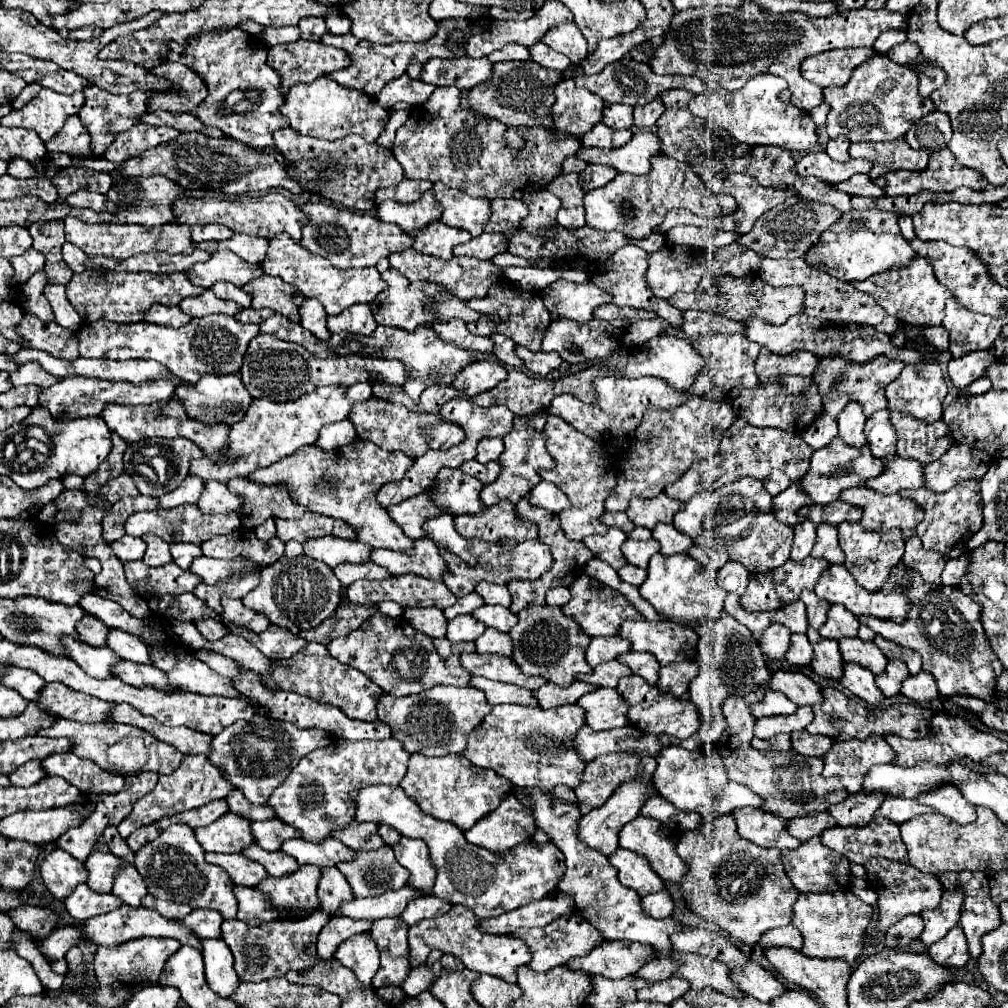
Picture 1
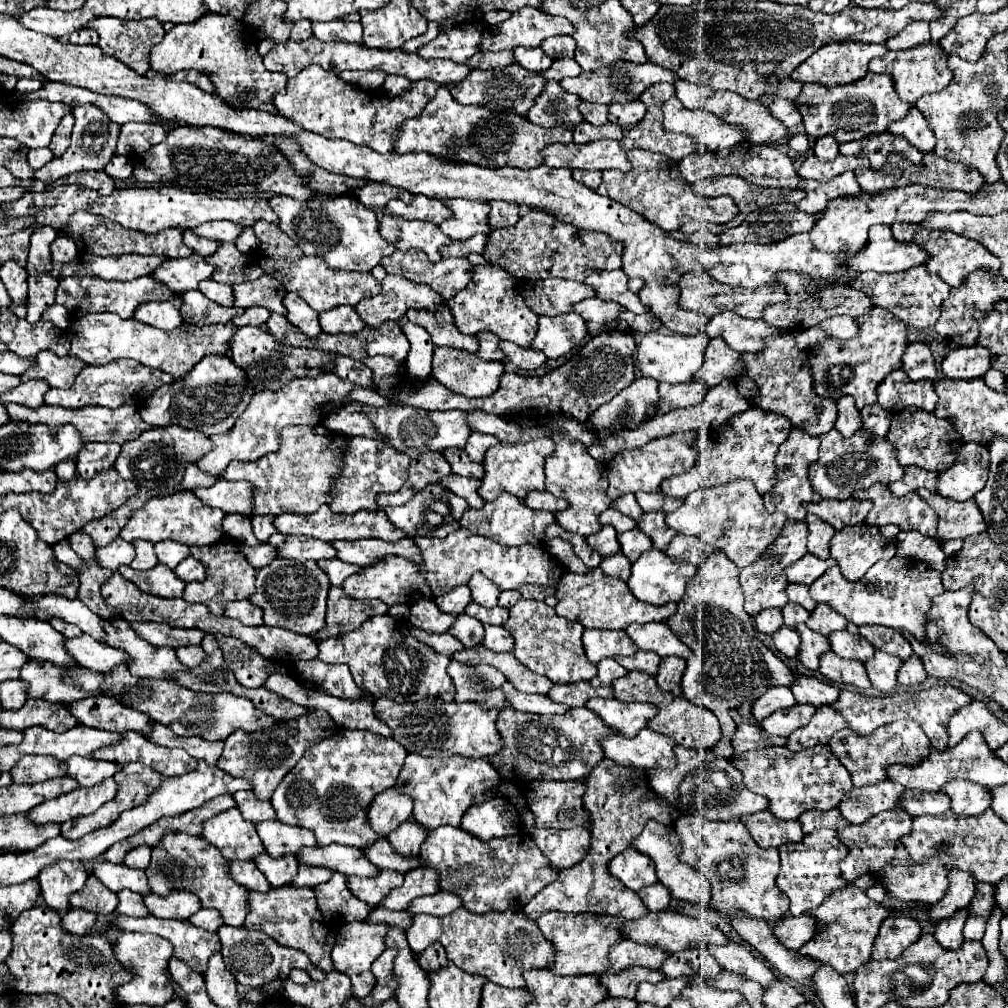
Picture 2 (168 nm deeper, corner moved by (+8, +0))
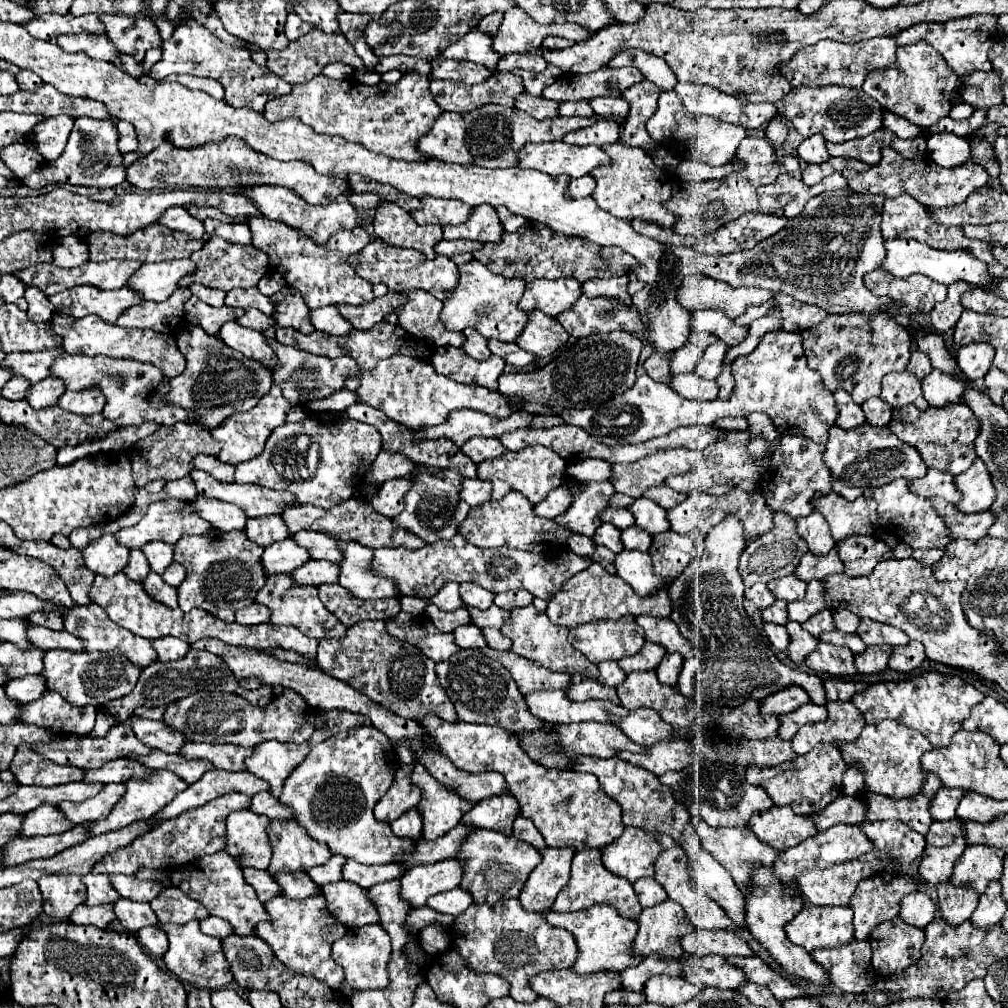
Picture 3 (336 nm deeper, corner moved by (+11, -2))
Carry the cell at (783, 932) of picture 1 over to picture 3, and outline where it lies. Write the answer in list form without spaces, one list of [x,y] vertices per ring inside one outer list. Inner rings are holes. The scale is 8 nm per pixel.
[[[807,903],[805,909],[785,925],[785,933],[791,943],[805,951],[835,947],[849,943],[855,937],[851,919],[849,907],[819,907]]]

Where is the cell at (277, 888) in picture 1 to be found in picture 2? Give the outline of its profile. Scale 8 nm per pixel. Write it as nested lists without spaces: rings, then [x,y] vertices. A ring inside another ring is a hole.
[[[300,865],[298,875],[294,877],[292,885],[296,887],[314,887],[320,883],[326,883],[332,877],[332,869],[326,867],[312,867],[312,865]]]

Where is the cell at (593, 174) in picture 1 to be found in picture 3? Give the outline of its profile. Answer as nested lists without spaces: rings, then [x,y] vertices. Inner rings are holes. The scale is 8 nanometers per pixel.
[[[585,175],[585,177],[579,177],[579,179],[571,179],[569,183],[569,195],[571,197],[587,197],[591,195],[595,189],[595,179],[591,175]]]

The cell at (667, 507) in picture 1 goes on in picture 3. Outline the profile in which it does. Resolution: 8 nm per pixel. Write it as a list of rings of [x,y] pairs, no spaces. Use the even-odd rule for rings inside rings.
[[[659,485],[659,487],[647,489],[647,491],[643,493],[643,497],[655,501],[655,503],[661,505],[663,509],[671,509],[671,507],[675,507],[677,503],[684,501],[687,495],[675,493],[675,491],[671,491],[671,487],[667,487],[667,485]]]

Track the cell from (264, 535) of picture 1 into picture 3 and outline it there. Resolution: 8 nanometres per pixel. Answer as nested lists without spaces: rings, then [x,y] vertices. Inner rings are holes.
[[[267,515],[267,517],[255,517],[255,519],[247,519],[247,527],[245,527],[247,537],[261,545],[267,547],[279,539],[289,537],[287,525],[283,523],[281,515]]]

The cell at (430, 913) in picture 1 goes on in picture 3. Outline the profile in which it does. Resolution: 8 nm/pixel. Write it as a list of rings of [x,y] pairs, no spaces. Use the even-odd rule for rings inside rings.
[[[455,887],[451,891],[443,891],[437,895],[431,895],[427,899],[427,907],[435,909],[437,913],[449,913],[449,915],[459,915],[471,905],[471,895],[467,895],[463,889]]]

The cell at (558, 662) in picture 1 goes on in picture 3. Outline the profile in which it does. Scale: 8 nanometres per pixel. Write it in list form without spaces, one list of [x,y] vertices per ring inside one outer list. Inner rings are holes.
[[[535,605],[511,609],[509,619],[501,627],[501,633],[513,641],[513,649],[511,649],[513,653],[517,653],[517,655],[521,655],[529,661],[539,663],[539,665],[547,667],[549,671],[561,671],[561,673],[569,673],[569,675],[583,675],[583,677],[591,677],[591,679],[597,679],[597,675],[599,675],[597,665],[593,665],[581,651],[575,651],[575,647],[569,643],[569,639],[567,639],[569,627],[551,623],[547,613],[537,611]]]

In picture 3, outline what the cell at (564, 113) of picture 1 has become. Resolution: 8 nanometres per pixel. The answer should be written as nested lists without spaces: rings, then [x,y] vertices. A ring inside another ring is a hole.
[[[523,93],[515,101],[515,107],[519,111],[525,111],[527,115],[531,115],[535,119],[551,119],[551,117],[557,117],[559,115],[559,103],[557,101],[551,101],[551,99],[545,99],[543,95],[535,97],[535,95]]]

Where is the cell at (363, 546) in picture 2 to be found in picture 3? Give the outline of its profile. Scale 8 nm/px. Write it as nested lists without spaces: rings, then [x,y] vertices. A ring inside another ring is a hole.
[[[299,531],[293,537],[297,543],[307,547],[307,551],[311,551],[311,559],[325,559],[331,563],[343,561],[343,549],[339,545],[339,539],[333,539],[331,535],[315,531],[303,531],[303,533]]]

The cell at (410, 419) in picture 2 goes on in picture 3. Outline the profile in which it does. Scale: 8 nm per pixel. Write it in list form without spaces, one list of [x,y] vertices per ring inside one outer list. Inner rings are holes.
[[[459,409],[459,411],[453,411],[445,423],[435,425],[435,427],[421,427],[413,431],[413,435],[419,441],[445,437],[453,441],[457,447],[461,447],[471,437],[499,437],[507,431],[527,427],[531,425],[531,421],[533,421],[533,415],[527,411],[515,411],[507,419],[495,419],[487,413]]]

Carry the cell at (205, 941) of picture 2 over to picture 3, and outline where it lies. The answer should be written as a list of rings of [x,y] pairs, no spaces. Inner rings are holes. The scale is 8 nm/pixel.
[[[189,921],[185,925],[159,923],[157,927],[167,933],[169,949],[163,955],[163,963],[167,965],[167,969],[175,977],[191,983],[193,987],[207,989],[207,991],[213,991],[213,989],[219,989],[219,987],[227,987],[233,981],[233,975],[231,975],[231,971],[227,967],[227,961],[225,961],[225,955],[221,951],[221,941],[201,933],[199,931],[199,921]]]

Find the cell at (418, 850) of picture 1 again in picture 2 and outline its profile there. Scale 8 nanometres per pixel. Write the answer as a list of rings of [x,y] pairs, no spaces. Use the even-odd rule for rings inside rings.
[[[404,821],[396,831],[388,835],[394,851],[402,855],[418,855],[422,841],[426,841],[426,829],[416,821]]]

